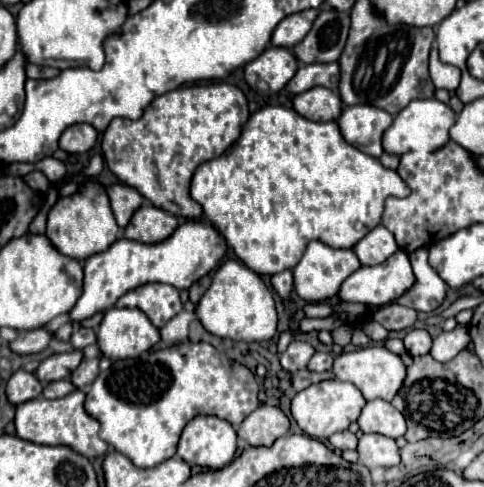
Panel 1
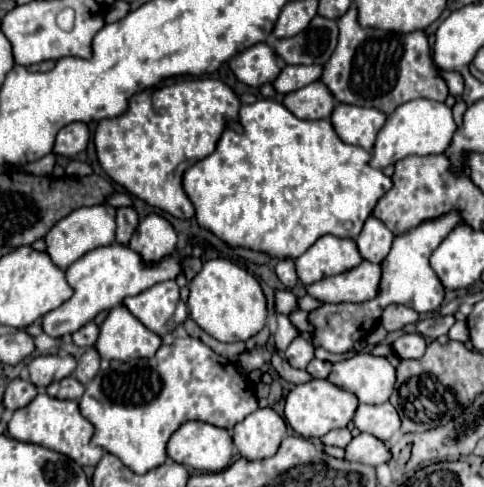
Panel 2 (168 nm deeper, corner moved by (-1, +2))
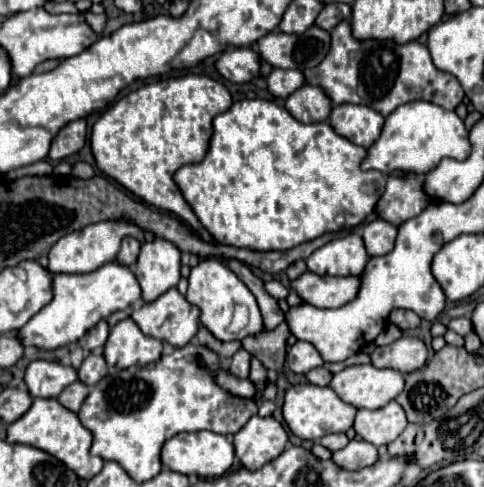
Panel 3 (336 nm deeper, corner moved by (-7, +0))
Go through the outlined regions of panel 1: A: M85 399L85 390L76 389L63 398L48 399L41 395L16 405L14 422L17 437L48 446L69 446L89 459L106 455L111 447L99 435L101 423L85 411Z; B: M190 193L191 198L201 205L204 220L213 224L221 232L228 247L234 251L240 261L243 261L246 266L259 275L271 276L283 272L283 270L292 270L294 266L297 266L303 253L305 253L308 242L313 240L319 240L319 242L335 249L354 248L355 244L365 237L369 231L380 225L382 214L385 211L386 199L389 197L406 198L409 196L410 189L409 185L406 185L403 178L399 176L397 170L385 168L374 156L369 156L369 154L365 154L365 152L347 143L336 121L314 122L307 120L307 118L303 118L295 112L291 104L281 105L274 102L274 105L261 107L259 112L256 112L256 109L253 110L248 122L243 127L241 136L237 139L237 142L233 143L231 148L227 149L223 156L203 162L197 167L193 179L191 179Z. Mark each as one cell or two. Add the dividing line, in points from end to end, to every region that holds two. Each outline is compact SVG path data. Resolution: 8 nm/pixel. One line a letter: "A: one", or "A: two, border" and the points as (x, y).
A: one
B: one

